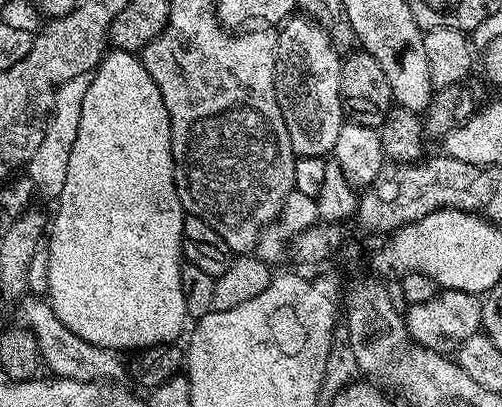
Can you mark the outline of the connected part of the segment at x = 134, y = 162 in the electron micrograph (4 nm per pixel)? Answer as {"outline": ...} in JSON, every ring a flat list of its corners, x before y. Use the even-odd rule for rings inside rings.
{"outline":[[107,51,102,57,102,63,94,69,90,77,88,94,84,94,84,107,80,109,80,130,76,134,76,142,72,142,72,154,68,154,68,174,64,178,64,190,56,201,58,213,52,216,52,223,48,228,48,303,52,306,56,318,60,318,60,322,64,322,64,326,68,326,72,334,80,334,80,338,101,348,110,348,119,354,133,354,157,344,175,343,179,339,177,336,181,334,182,327,184,332,188,324,184,290,180,290,180,270,184,260,182,227,186,216,184,211,182,212,184,202,178,197,174,185,173,150,170,141,170,115,164,106,164,98,160,98,156,82,152,82,152,74,148,74,148,70,135,53]]}

